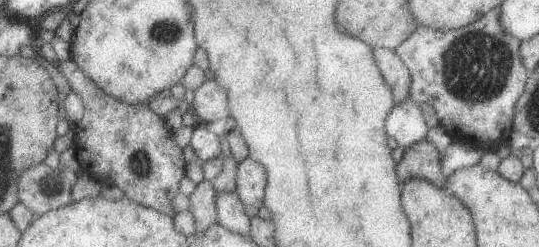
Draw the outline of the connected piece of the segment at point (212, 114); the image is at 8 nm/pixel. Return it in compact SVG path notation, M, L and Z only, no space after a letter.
M215 79L206 80L194 93L192 108L198 122L207 124L230 117L228 94Z

